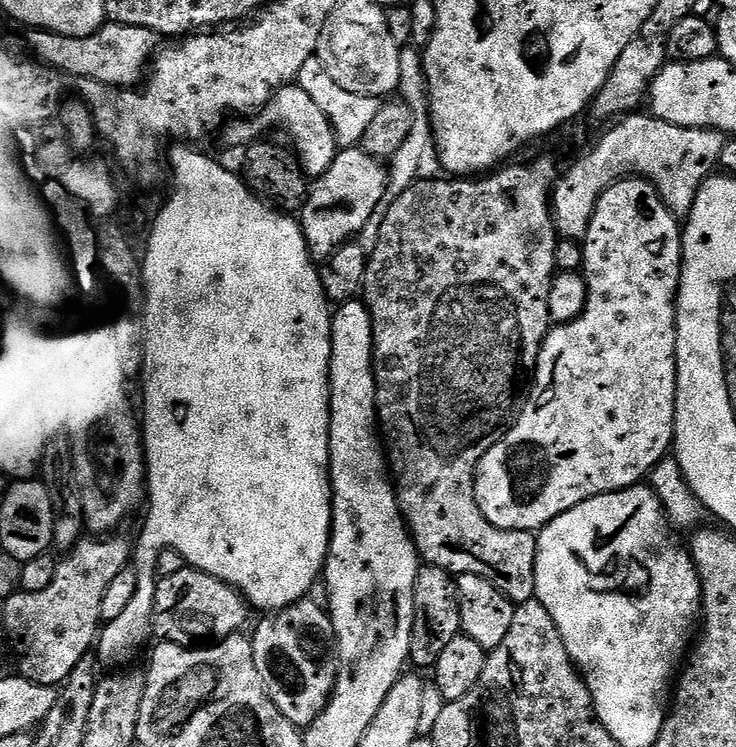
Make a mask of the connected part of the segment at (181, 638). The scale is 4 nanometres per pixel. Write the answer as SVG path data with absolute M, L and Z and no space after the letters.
M186 566L178 574L165 576L157 586L153 622L155 635L169 644L219 642L245 631L250 605L241 592L210 574Z

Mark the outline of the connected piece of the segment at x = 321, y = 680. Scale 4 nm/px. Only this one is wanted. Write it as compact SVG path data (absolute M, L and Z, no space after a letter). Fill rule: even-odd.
M305 598L281 612L265 615L256 633L250 636L255 662L268 696L285 718L301 730L311 728L328 709L341 669L331 615L310 601Z

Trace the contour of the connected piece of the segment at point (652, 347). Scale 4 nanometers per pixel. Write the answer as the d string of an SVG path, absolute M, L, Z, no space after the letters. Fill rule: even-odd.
M620 180L600 195L588 233L582 241L582 251L582 275L588 283L588 301L584 305L584 313L568 324L556 324L549 331L538 358L528 405L524 407L516 425L482 458L476 471L478 506L488 521L502 530L536 534L551 520L566 514L566 510L578 506L583 500L623 488L633 488L647 477L658 461L669 455L676 438L676 293L680 291L680 265L684 255L681 221L664 205L658 190L648 180Z

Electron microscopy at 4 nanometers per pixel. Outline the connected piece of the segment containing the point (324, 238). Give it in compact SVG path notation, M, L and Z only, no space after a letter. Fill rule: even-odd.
M348 146L337 151L334 166L315 181L315 191L309 195L302 209L302 227L317 261L327 261L337 249L355 237L352 236L355 232L362 231L375 218L376 211L381 211L389 177L385 161L365 152L363 147Z

